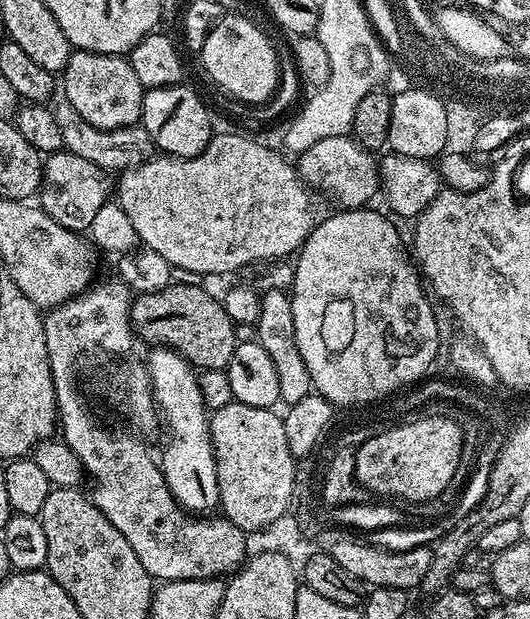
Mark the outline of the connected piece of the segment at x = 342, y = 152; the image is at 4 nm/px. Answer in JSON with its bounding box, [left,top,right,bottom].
[297,134,381,209]

